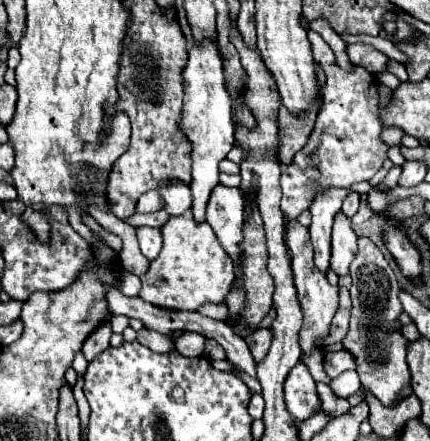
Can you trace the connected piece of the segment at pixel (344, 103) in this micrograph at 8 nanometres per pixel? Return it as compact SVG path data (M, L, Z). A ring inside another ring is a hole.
M309 31L309 41L314 61L325 72L325 85L321 89L323 109L317 115L317 127L305 149L295 155L291 165L281 167L281 209L289 219L297 219L301 211L309 209L313 197L323 189L351 187L357 181L369 181L381 169L389 149L379 139L383 127L377 117L377 79L363 67L351 71L337 67L332 50L319 33Z

